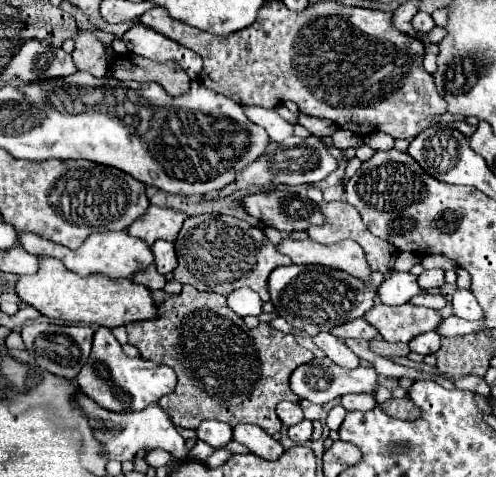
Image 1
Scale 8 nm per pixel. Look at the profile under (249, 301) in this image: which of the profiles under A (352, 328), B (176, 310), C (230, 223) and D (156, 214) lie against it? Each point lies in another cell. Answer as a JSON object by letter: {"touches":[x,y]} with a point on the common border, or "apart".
{"A":"apart","B":{"touches":[231,310]},"C":{"touches":[251,289]},"D":"apart"}

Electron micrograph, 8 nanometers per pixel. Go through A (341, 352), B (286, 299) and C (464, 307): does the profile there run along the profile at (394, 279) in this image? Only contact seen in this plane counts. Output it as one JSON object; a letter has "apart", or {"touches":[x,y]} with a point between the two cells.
{"A":"apart","B":{"touches":[377,288]},"C":"apart"}

